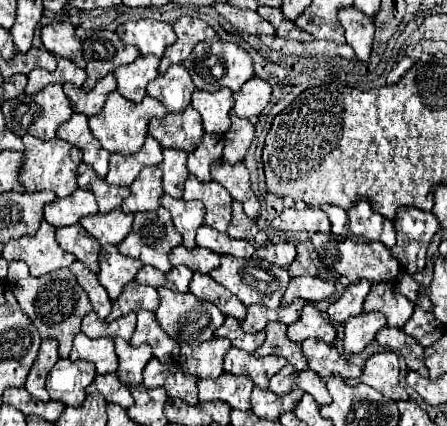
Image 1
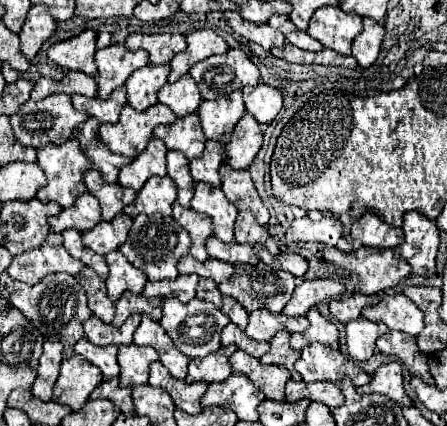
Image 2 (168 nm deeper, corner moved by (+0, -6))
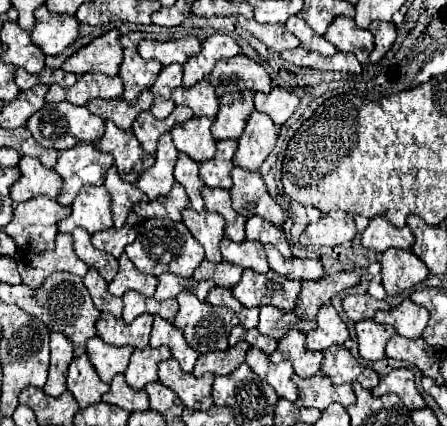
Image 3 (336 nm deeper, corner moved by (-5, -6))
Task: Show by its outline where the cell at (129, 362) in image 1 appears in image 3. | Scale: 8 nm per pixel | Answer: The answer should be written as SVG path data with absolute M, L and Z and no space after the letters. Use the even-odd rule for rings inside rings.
M159 346L159 348L143 348L143 350L133 350L129 368L125 372L127 384L133 390L141 390L145 384L157 380L157 364L161 360L167 360L171 356L169 348Z

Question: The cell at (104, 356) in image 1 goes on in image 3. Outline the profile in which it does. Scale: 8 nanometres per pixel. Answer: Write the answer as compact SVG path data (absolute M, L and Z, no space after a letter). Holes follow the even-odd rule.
M93 336L87 342L87 356L91 360L91 364L95 366L95 370L99 372L101 380L111 384L115 374L121 374L127 370L129 366L129 358L131 358L133 348L131 346L109 346L103 340L99 340L97 336Z

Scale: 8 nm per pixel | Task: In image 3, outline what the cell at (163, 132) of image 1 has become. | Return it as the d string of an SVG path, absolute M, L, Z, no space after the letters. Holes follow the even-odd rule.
M191 118L183 124L175 124L171 136L177 150L191 156L195 162L209 160L215 154L213 136L209 132L211 124L213 118Z

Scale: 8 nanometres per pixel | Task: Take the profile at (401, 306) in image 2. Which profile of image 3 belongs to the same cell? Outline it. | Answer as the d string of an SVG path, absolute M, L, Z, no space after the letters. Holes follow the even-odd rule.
M409 298L403 300L399 306L395 306L393 310L385 312L379 310L375 314L375 320L379 324L391 324L399 336L411 338L411 340L419 340L427 322L429 322L429 312L417 304L413 304Z

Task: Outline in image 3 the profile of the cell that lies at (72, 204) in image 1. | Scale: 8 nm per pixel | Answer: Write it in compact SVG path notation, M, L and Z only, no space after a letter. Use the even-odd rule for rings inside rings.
M87 186L73 202L73 212L65 220L57 224L59 232L73 232L75 228L85 228L89 234L107 230L113 226L111 210L109 210L111 198L107 196L107 190L103 186Z

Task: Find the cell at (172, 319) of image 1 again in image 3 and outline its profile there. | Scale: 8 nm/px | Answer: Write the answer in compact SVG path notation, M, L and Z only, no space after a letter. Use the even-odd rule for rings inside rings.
M185 290L177 296L177 302L179 312L173 324L183 332L191 348L195 348L199 354L205 354L225 350L229 346L229 332L239 324L233 310L201 302L195 294Z

